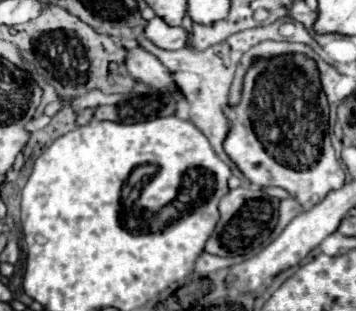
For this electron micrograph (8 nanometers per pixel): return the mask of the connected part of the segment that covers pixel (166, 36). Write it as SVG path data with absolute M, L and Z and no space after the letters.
M152 18L146 26L146 30L142 32L144 38L148 38L150 42L154 42L158 48L164 50L180 50L186 44L186 36L188 32L184 28L170 28L164 20L160 18Z

